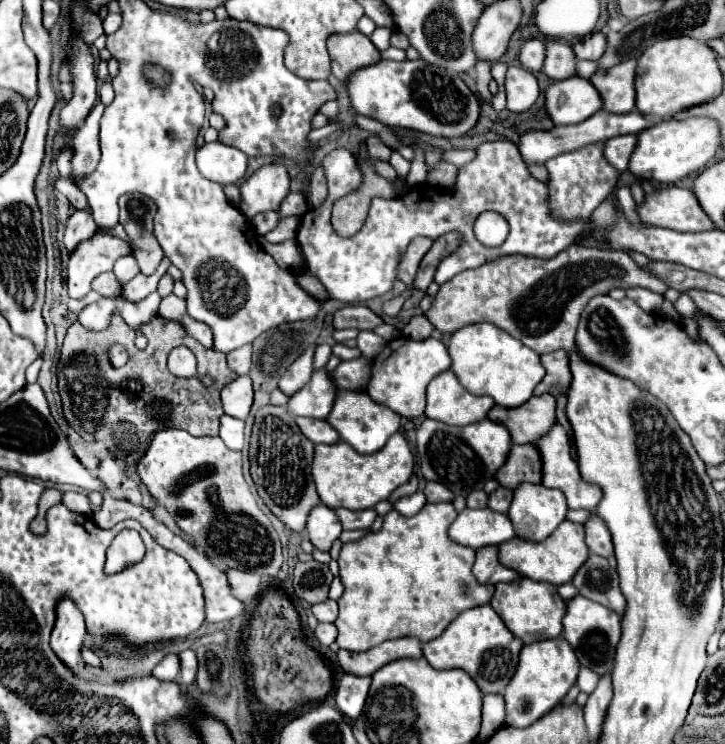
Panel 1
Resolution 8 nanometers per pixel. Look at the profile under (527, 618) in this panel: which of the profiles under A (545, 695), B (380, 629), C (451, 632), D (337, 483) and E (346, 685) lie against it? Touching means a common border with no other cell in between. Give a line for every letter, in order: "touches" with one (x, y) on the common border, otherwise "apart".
A: touches (542, 640)
B: touches (492, 595)
C: touches (505, 624)
D: apart
E: apart

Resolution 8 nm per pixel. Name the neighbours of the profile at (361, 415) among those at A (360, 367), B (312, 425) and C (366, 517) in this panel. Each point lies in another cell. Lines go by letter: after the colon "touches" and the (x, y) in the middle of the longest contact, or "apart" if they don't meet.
A: touches (352, 389)
B: touches (333, 428)
C: apart

